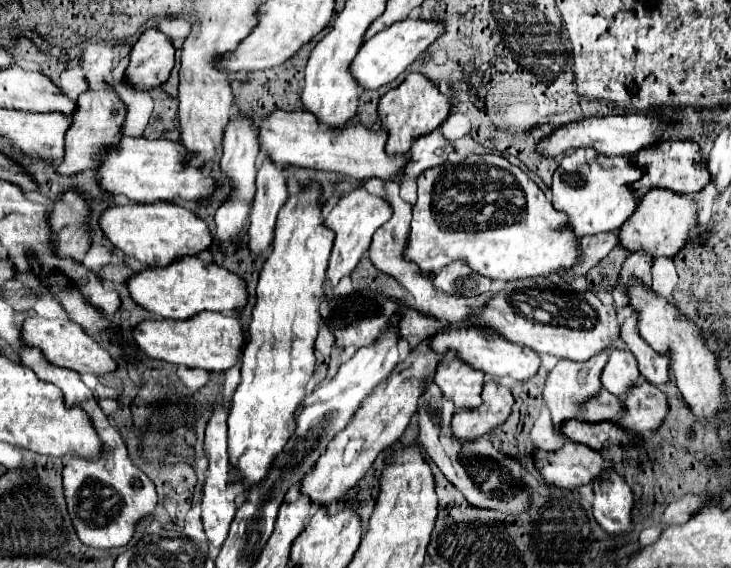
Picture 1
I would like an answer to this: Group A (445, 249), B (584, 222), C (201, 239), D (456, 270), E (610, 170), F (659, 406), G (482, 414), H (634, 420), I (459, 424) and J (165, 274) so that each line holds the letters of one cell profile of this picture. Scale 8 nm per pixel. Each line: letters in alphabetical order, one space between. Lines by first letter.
A
B E
C
D
F H
G I
J

